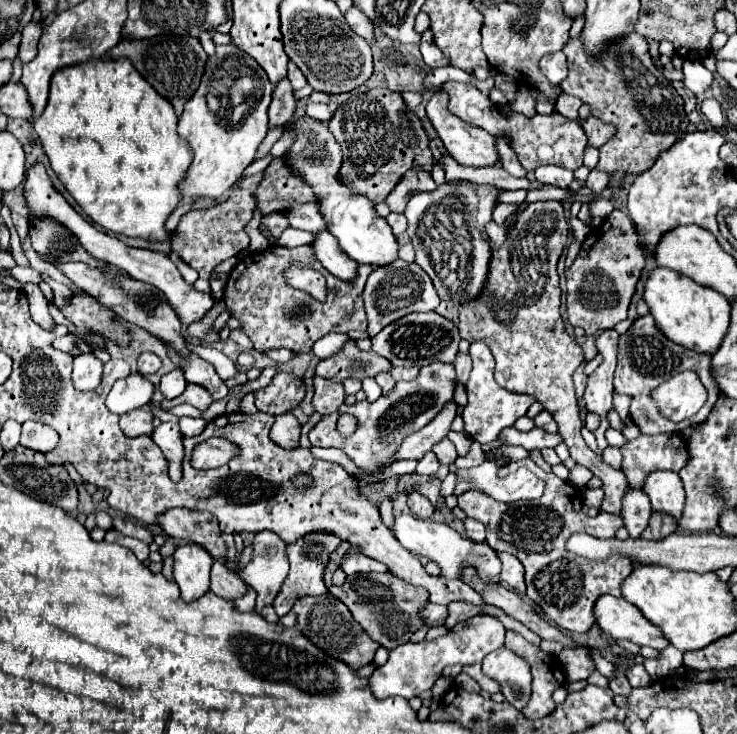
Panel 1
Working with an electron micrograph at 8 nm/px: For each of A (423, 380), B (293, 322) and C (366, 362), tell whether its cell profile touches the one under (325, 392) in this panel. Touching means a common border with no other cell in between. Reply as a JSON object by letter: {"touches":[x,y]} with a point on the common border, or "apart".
{"A":{"touches":[334,411]},"B":"apart","C":{"touches":[328,379]}}

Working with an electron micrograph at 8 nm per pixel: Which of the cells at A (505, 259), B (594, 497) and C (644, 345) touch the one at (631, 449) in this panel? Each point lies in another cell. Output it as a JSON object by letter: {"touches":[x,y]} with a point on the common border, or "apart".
{"A":{"touches":[625,477]},"B":"apart","C":{"touches":[661,433]}}

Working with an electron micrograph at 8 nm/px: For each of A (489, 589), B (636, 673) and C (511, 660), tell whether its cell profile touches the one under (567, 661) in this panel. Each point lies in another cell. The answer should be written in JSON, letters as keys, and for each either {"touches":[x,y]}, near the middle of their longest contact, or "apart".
{"A":{"touches":[571,646]},"B":"apart","C":"apart"}

